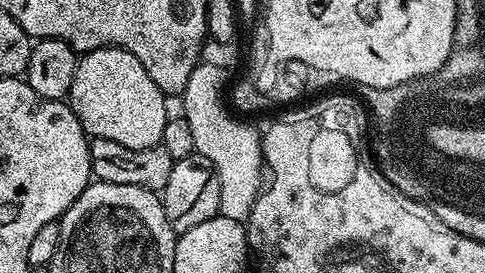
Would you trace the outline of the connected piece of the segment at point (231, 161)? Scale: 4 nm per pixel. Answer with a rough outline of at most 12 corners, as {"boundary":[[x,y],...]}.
{"boundary":[[199,63],[180,94],[194,153],[220,179],[219,214],[245,222],[264,185],[259,130]]}

